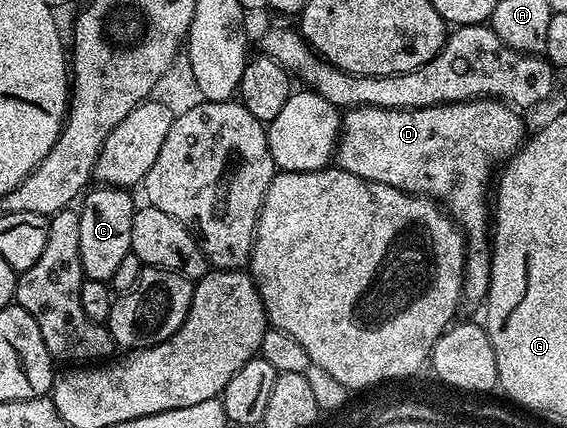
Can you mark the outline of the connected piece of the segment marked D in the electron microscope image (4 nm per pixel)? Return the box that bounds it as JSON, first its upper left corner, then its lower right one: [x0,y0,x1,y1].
[337,98,524,305]

